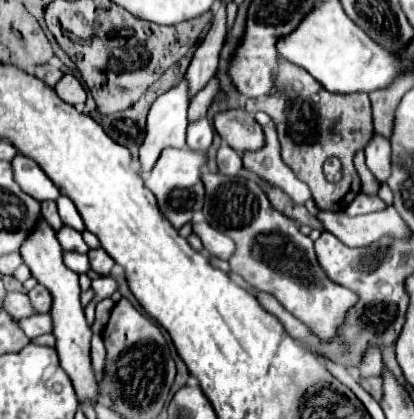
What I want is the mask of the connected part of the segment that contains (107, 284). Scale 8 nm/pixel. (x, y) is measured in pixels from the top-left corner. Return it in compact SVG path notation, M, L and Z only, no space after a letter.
M97 277L91 280L91 287L95 289L95 299L93 303L105 299L105 297L111 297L111 293L117 289L117 283L113 281L113 277Z

